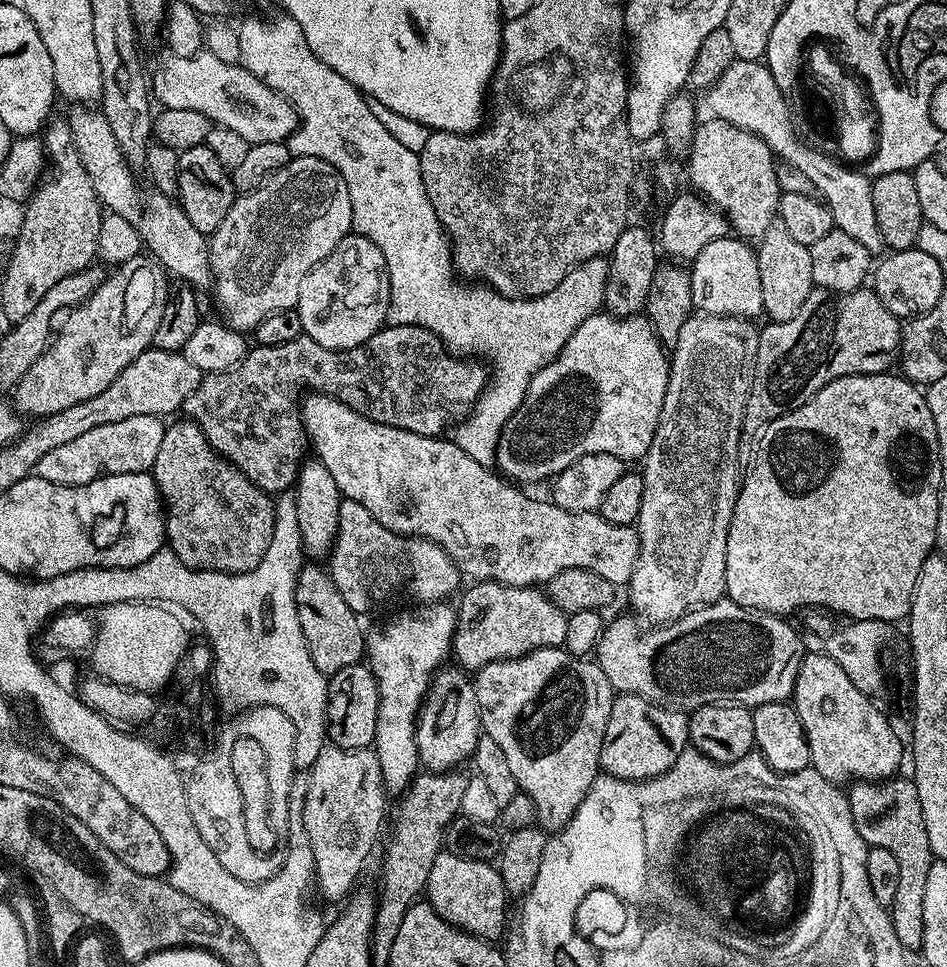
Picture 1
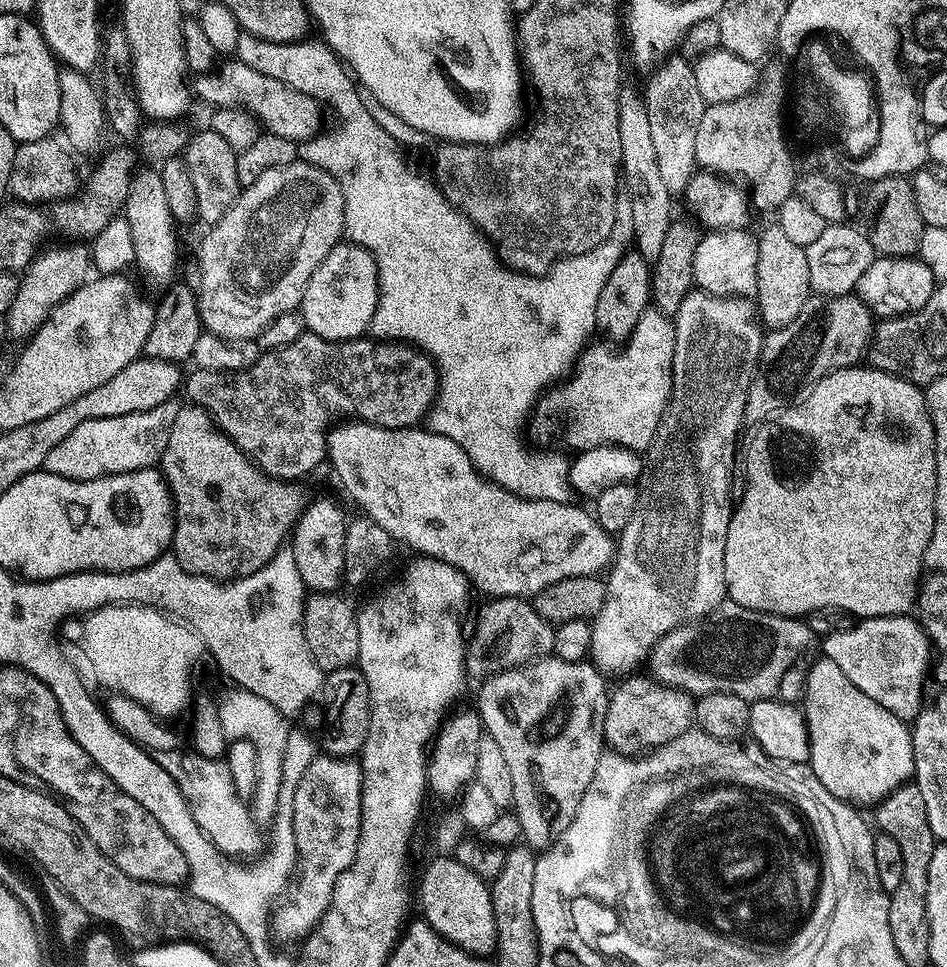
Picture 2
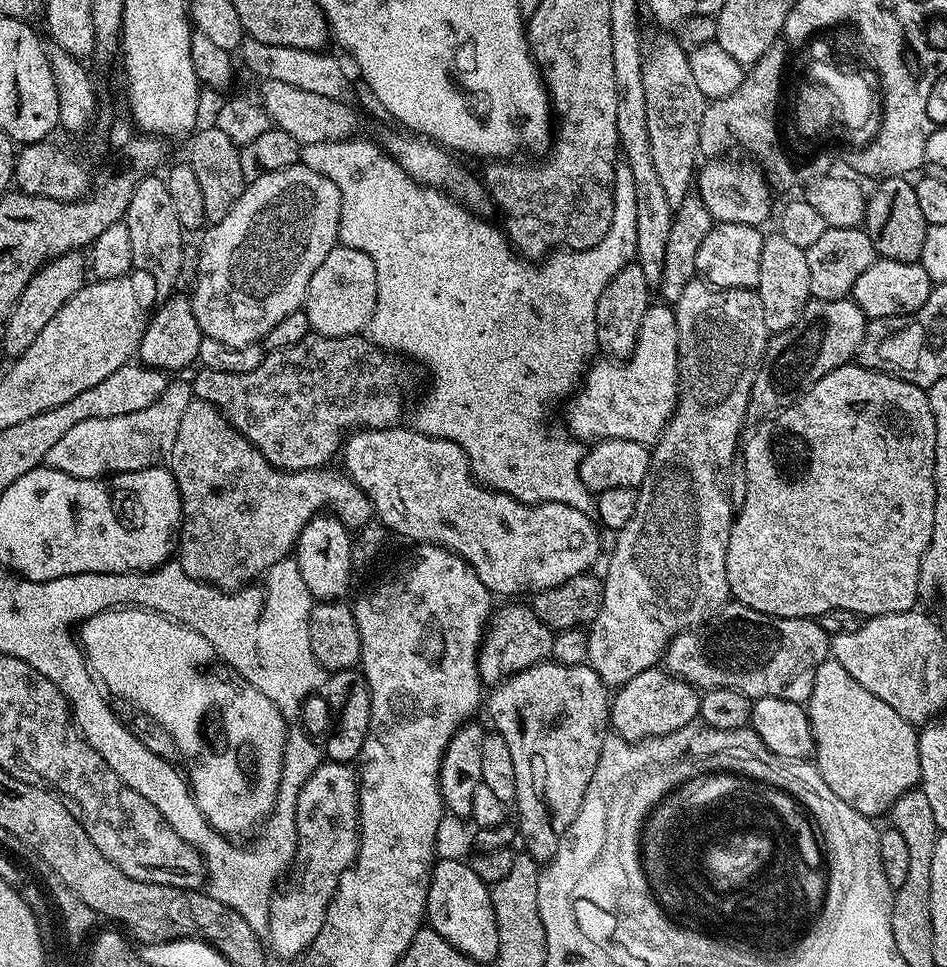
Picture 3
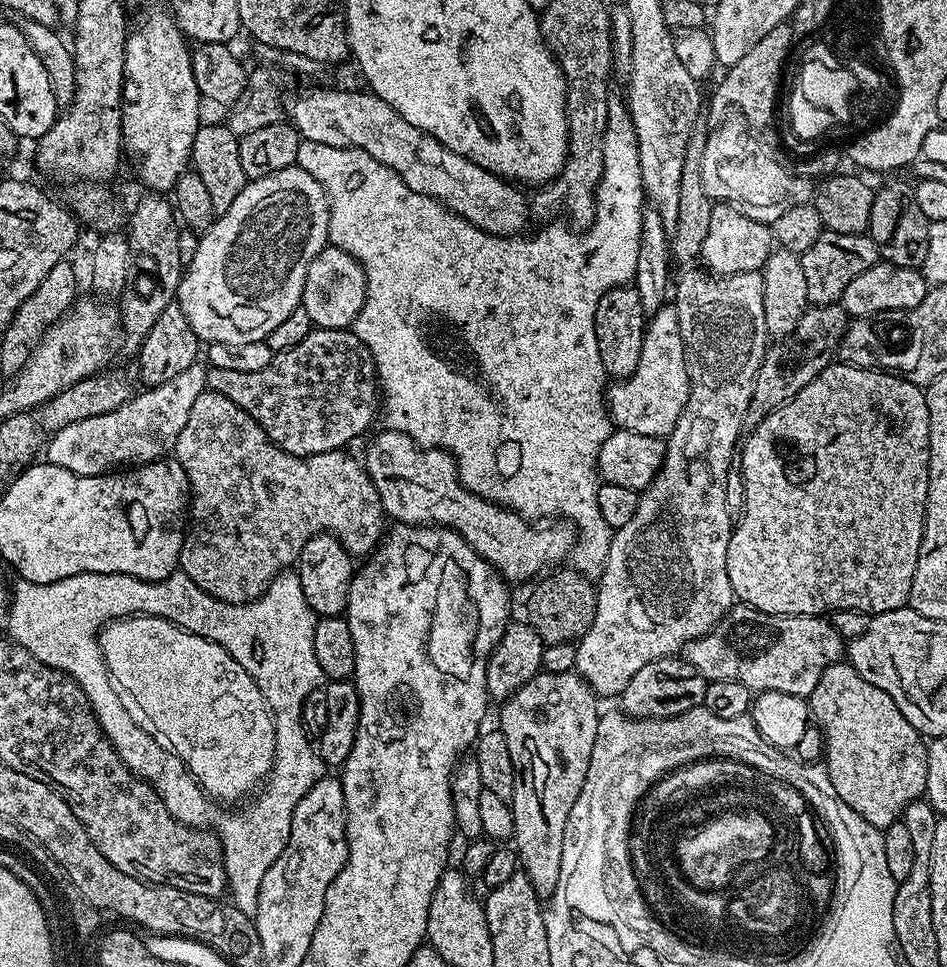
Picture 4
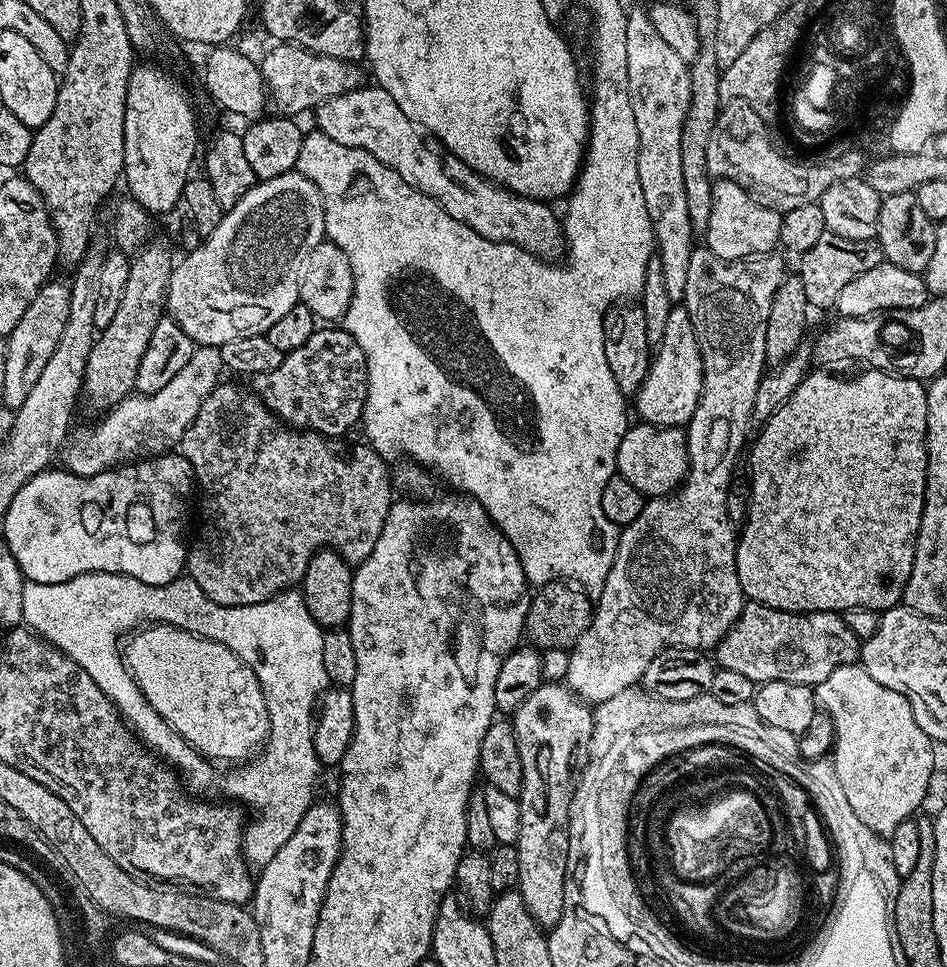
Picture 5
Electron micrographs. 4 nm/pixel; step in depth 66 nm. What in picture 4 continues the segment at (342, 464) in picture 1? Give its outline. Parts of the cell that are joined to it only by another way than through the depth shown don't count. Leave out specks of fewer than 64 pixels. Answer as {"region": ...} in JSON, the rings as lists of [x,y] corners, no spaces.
{"region":[[[383,431],[369,442],[368,453],[362,456],[362,463],[364,469],[368,471],[372,485],[378,490],[385,513],[391,519],[393,516],[393,521],[401,524],[451,528],[508,582],[532,579],[535,581],[545,570],[563,565],[560,563],[563,560],[565,563],[571,557],[572,550],[577,546],[578,541],[578,533],[571,523],[552,522],[547,526],[537,526],[525,520],[523,516],[519,516],[517,512],[511,512],[500,504],[483,500],[482,497],[466,490],[466,486],[460,481],[456,460],[448,452],[443,452],[441,448],[421,448],[419,444],[401,432]]]}

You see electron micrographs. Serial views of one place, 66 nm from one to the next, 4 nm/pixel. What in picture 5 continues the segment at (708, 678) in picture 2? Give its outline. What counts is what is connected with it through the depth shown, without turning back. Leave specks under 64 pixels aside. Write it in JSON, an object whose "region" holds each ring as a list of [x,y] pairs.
{"region":[[[748,602],[740,619],[716,645],[714,660],[719,667],[734,674],[743,674],[757,686],[766,682],[815,686],[826,682],[838,666],[857,663],[861,643],[841,613],[783,612],[765,604]]]}

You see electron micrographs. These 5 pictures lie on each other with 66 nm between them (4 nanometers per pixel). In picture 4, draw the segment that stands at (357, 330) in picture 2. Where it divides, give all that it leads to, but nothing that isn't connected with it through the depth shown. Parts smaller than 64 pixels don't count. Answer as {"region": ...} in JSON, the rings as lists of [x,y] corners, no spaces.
{"region":[[[329,246],[320,251],[318,258],[314,258],[314,262],[310,262],[310,270],[306,270],[306,286],[300,299],[301,305],[306,310],[306,314],[310,314],[313,325],[316,328],[351,329],[355,325],[358,314],[365,302],[366,278],[359,262],[350,254],[346,254],[346,250],[342,250],[341,248]]]}

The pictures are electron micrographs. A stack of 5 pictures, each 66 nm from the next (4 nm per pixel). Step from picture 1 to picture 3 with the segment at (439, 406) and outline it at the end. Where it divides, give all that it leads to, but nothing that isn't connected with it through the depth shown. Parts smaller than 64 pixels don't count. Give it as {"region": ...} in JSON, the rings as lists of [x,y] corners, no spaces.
{"region":[[[309,334],[302,338],[302,342],[294,342],[294,346],[286,350],[268,352],[264,361],[254,366],[254,370],[227,372],[201,367],[200,373],[191,377],[190,383],[193,397],[214,405],[228,419],[228,423],[262,453],[268,464],[284,472],[301,472],[325,467],[335,452],[337,455],[346,437],[357,430],[397,427],[403,421],[400,419],[404,416],[404,399],[412,384],[412,372],[407,366],[403,359],[377,348],[371,339],[360,334]]]}

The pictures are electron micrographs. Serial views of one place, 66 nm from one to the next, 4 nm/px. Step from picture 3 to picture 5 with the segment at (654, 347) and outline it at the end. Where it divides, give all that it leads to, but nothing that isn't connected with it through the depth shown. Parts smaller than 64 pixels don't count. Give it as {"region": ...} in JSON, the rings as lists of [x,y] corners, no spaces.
{"region":[[[674,306],[670,310],[670,318],[666,318],[666,330],[662,330],[662,338],[651,357],[644,385],[634,394],[635,415],[637,412],[643,423],[654,424],[657,428],[687,425],[700,404],[703,381],[704,363],[690,314],[683,306]]]}

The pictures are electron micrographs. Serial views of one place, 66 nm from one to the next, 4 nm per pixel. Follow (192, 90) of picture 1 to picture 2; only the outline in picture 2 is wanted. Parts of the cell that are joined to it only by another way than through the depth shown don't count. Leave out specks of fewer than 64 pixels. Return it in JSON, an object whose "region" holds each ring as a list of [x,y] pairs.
{"region":[[[235,58],[229,60],[229,64],[222,65],[220,69],[217,67],[195,77],[195,95],[197,92],[206,103],[213,104],[211,107],[216,110],[243,110],[270,136],[303,142],[321,131],[322,110],[311,96],[290,87],[274,74],[254,70]]]}

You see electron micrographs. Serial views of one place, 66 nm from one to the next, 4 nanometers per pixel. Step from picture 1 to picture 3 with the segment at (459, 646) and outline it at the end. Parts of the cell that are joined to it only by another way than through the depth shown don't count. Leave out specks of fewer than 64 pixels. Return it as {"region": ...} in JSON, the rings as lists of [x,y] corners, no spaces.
{"region":[[[508,602],[505,608],[497,607],[493,611],[484,638],[480,641],[480,652],[476,655],[476,669],[480,683],[484,686],[495,686],[503,680],[510,679],[535,664],[547,661],[552,654],[553,629],[547,628],[533,614],[531,607],[524,602]]]}

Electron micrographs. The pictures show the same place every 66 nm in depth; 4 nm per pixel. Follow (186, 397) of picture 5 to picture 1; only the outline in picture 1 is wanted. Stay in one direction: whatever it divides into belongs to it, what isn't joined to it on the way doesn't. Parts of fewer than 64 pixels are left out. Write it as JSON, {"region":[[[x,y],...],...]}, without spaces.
{"region":[[[150,414],[126,418],[122,422],[109,422],[106,426],[94,426],[94,430],[88,430],[81,437],[50,450],[38,462],[35,475],[56,485],[84,485],[100,476],[151,473],[154,458],[158,458],[158,449],[162,446],[165,427],[161,417]]]}

